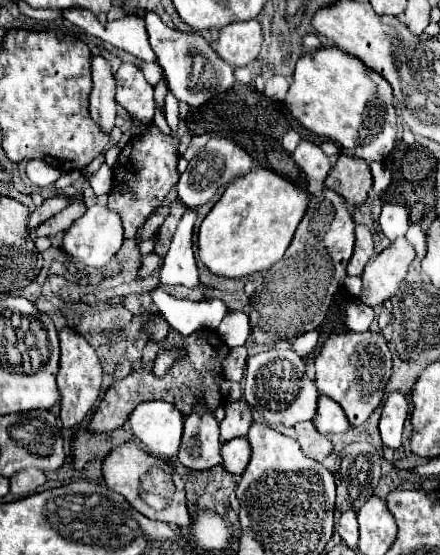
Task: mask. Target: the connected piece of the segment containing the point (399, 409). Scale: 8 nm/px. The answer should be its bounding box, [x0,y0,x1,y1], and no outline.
[380,392,408,450]

